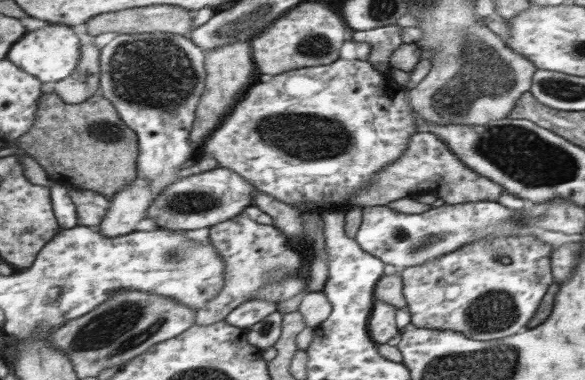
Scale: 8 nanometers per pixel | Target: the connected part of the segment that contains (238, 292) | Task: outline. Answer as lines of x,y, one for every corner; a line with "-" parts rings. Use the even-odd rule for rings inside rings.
243,213
209,226
208,234
215,252
225,259
225,287
221,287
217,297
196,312
195,325
211,325
223,320
233,308
251,299
261,286
267,286
270,279
279,278
281,274
293,274
301,265
299,253
285,245
285,235
281,235
275,226
255,223

